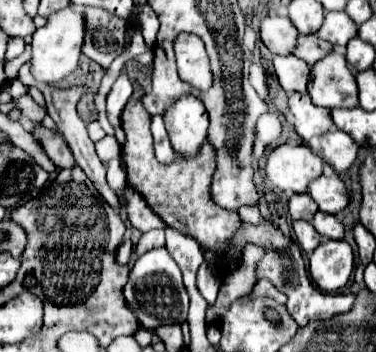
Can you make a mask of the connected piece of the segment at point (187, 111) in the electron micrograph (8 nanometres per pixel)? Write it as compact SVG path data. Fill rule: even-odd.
M185 93L163 113L173 149L179 155L195 155L207 137L207 111L197 97Z

